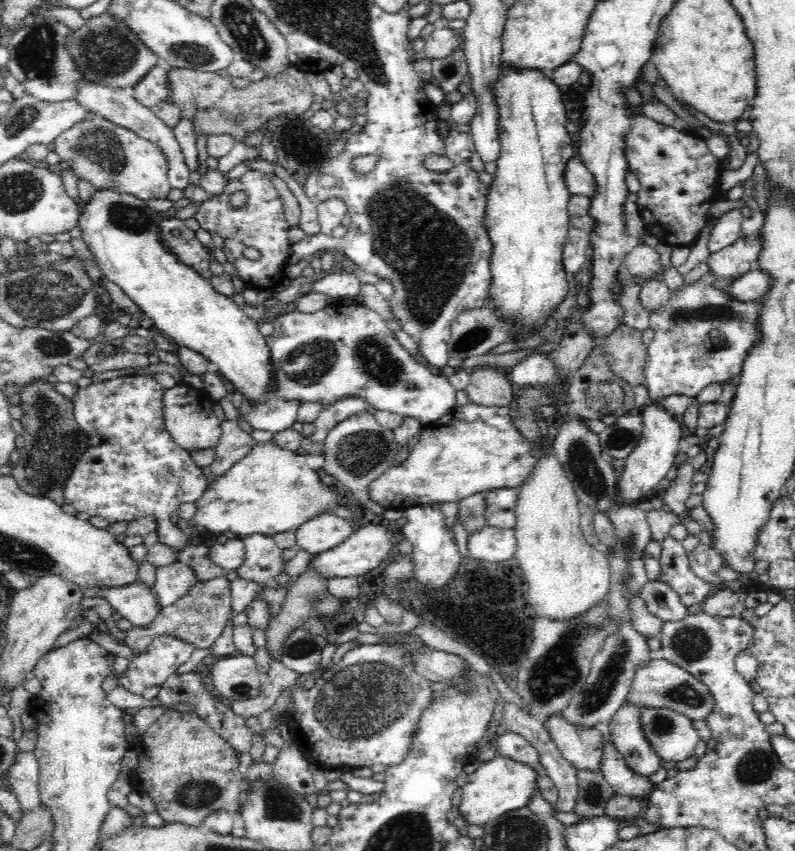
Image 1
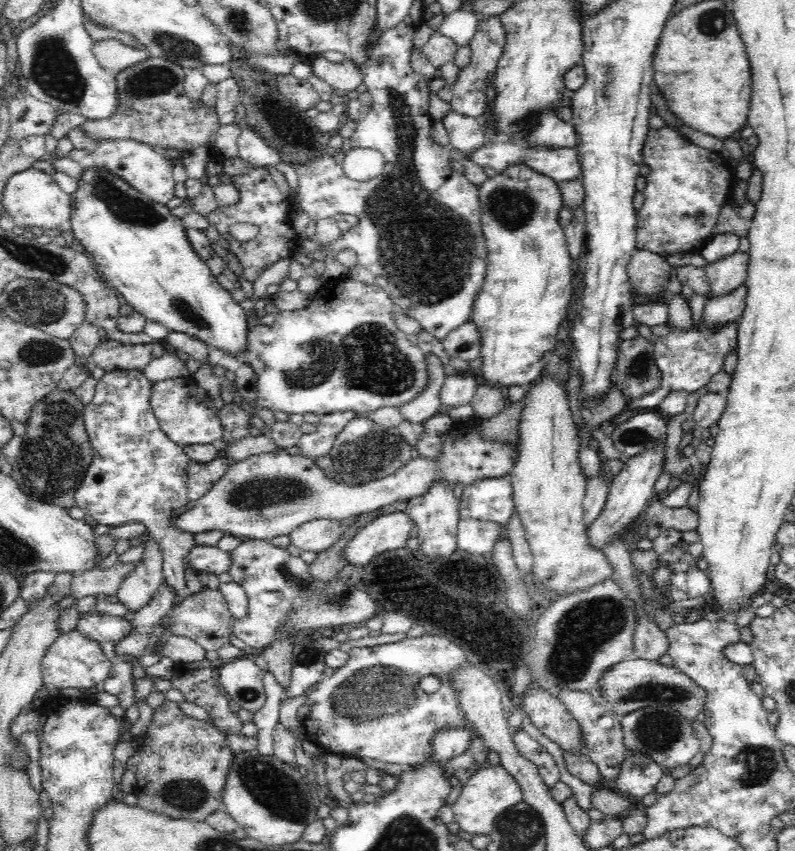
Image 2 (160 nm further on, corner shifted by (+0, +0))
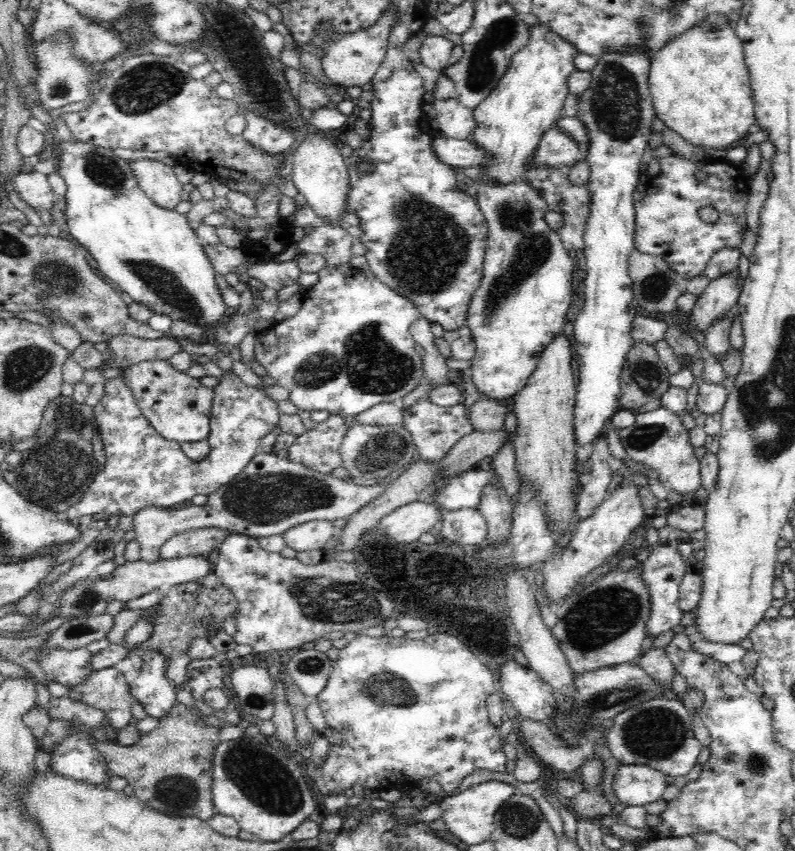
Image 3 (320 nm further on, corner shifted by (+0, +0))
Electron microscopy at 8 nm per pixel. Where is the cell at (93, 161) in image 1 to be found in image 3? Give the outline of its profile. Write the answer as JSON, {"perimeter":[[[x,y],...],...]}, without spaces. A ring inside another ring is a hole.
{"perimeter":[[[139,159],[127,166],[134,173],[135,180],[142,190],[158,206],[174,210],[180,202],[182,183],[173,171],[173,167],[154,160]]]}

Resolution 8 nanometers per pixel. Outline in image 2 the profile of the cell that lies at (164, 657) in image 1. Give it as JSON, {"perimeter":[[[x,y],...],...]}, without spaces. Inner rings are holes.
{"perimeter":[[[116,660],[112,662],[109,677],[103,682],[103,691],[118,698],[118,706],[126,710],[134,701],[134,679],[140,675],[132,661]]]}

